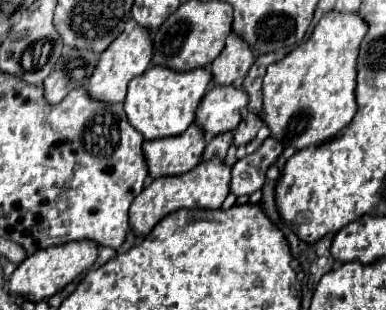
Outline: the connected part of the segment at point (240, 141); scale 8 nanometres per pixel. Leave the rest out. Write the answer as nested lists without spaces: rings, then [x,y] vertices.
[[[248,113],[248,117],[242,119],[240,125],[234,131],[234,145],[240,147],[240,145],[246,145],[248,141],[252,141],[256,137],[258,129],[262,127],[262,123],[264,121],[262,121],[262,117],[258,113]]]

